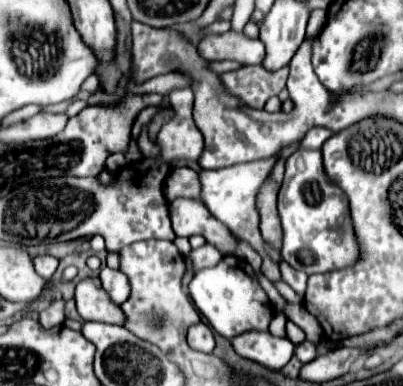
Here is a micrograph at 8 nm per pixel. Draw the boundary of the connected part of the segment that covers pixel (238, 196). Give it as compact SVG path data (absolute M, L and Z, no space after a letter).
M272 158L272 162L246 162L244 166L230 166L230 168L220 168L220 170L202 170L200 172L200 200L204 202L204 206L210 210L210 214L214 218L218 218L236 238L242 238L246 242L250 242L252 248L256 248L256 252L264 258L262 264L262 274L276 282L280 280L280 270L278 266L264 254L262 248L262 234L260 234L260 214L258 214L258 192L262 188L262 184L266 182L274 162L278 158Z

